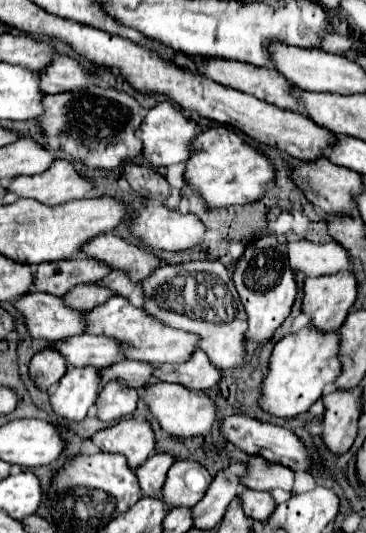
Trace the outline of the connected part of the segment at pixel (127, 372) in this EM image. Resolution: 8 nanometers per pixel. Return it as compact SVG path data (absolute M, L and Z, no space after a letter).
M124 360L124 362L118 362L110 368L102 368L100 372L102 372L102 384L116 378L116 380L124 382L126 386L132 386L140 392L144 386L158 382L154 378L154 366L146 364L146 362L136 362L136 360Z

